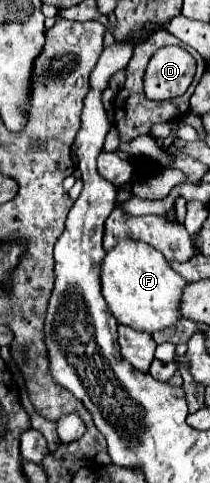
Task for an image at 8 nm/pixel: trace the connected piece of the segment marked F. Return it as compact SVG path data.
M122 241L110 249L102 263L102 295L118 323L138 331L156 333L182 319L180 301L188 281L174 273L166 257L142 241Z

